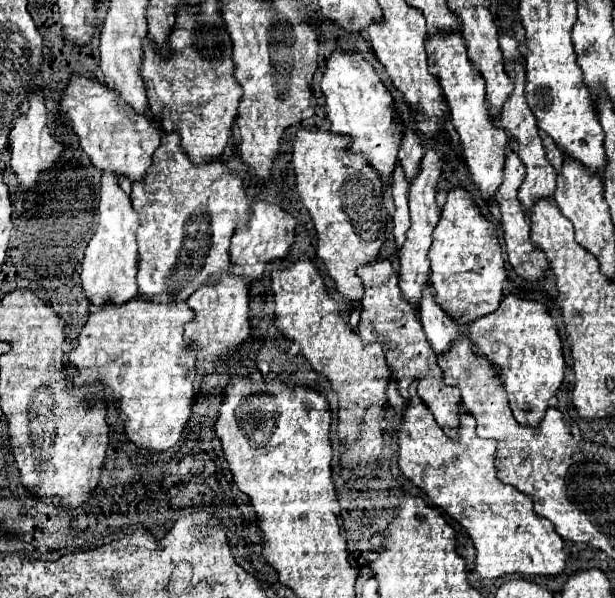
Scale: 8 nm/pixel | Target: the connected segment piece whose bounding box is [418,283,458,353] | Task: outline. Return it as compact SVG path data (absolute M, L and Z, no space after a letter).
M426 283L424 289L422 289L422 299L420 299L420 321L422 321L422 327L424 327L424 333L428 337L428 343L432 345L432 349L436 353L444 353L450 343L458 337L458 329L456 329L456 323L450 319L450 315L440 309L440 305L436 303L434 299L434 293L432 293L432 285Z

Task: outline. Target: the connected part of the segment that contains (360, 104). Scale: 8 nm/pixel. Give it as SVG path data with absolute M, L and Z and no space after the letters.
M336 49L322 77L322 93L326 97L326 115L330 119L330 131L352 137L352 151L366 153L366 159L382 173L384 185L392 183L392 171L396 165L396 153L400 145L402 127L396 121L394 99L386 85L380 81L374 67L354 49Z

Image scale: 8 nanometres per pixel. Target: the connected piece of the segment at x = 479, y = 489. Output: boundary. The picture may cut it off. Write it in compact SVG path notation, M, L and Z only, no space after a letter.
M418 381L410 385L412 397L404 407L398 427L398 465L438 509L466 529L476 547L476 571L480 577L494 579L508 573L554 577L562 573L568 557L564 539L554 531L554 525L548 519L536 515L530 495L520 493L516 487L498 479L496 441L480 439L474 429L476 421L466 411L460 415L456 439L446 437L434 421L432 411L414 393L416 385Z

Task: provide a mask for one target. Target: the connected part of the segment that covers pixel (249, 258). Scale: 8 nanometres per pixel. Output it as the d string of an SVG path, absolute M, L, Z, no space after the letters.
M254 199L252 201L252 213L246 223L242 223L236 233L232 235L232 245L230 245L230 257L234 265L234 273L246 277L248 281L260 279L264 273L264 267L272 259L282 259L288 255L288 249L294 241L294 229L296 229L296 219L290 211L268 203L266 199Z

